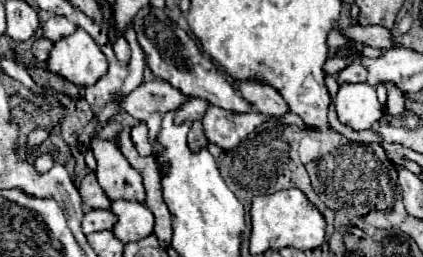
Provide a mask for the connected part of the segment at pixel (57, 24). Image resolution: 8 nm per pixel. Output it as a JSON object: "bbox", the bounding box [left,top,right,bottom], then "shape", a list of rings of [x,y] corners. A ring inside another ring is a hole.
{"bbox":[42,16,76,42],"shape":[[[52,16],[42,24],[42,36],[46,40],[52,40],[52,42],[56,42],[64,36],[70,36],[74,30],[76,30],[76,24],[72,24],[64,16]]]}

